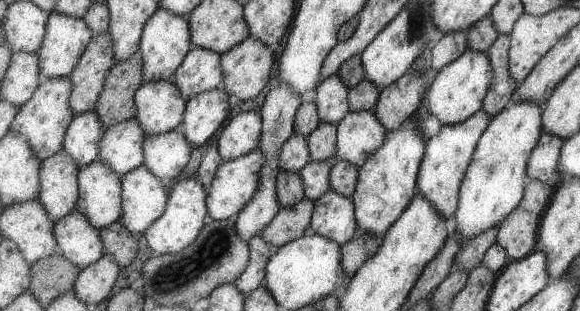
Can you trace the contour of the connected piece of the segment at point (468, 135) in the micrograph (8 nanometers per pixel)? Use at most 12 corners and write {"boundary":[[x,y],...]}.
{"boundary":[[483,109],[426,142],[416,196],[447,220],[492,119]]}

